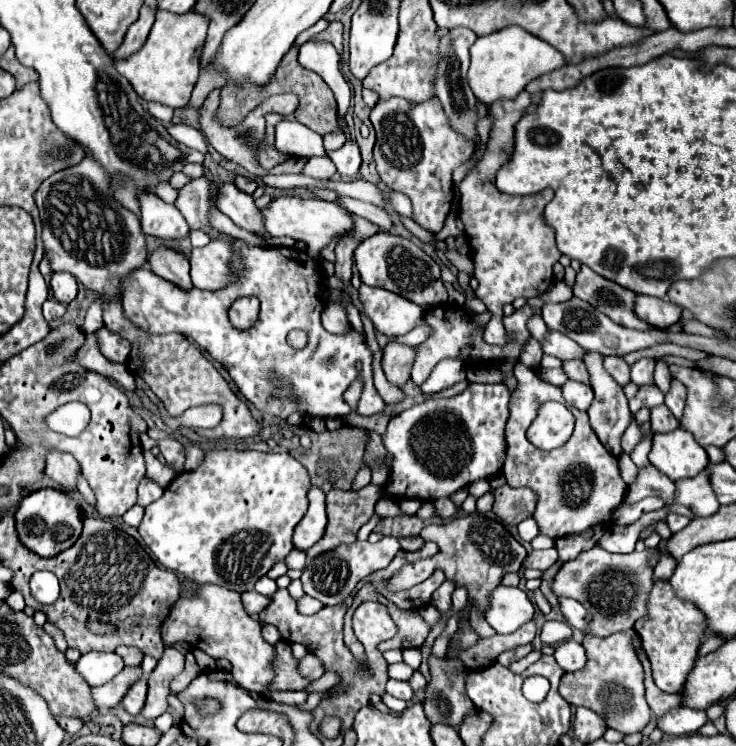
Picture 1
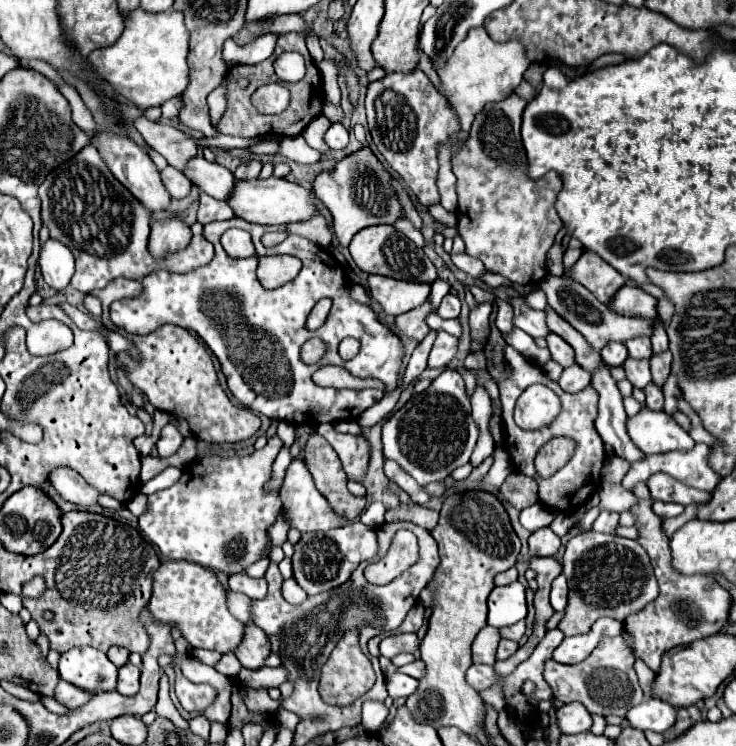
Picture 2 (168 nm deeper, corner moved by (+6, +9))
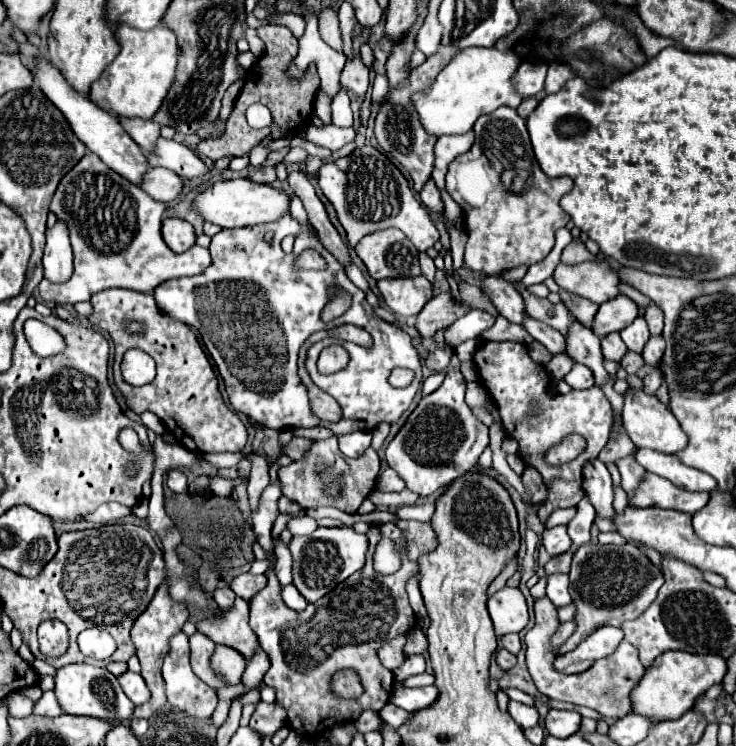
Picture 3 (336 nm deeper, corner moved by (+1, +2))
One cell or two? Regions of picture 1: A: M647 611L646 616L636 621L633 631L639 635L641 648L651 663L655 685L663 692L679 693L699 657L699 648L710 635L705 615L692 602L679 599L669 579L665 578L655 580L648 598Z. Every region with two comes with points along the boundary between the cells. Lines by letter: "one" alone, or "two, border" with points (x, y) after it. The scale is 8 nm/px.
A: one

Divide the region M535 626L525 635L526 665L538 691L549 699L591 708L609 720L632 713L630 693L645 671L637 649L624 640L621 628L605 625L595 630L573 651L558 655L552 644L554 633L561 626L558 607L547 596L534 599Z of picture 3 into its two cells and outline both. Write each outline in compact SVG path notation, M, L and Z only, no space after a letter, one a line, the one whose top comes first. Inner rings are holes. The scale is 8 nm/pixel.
M547 596L534 601L535 626L527 631L524 643L527 645L526 665L538 691L549 699L591 708L609 720L620 719L632 713L630 693L635 684L639 683L646 668L639 660L637 649L627 640L623 640L612 655L597 660L587 671L571 675L558 673L553 667L557 651L552 644L552 637L561 626L557 615L558 607Z
M610 625L599 627L583 642L579 643L573 651L564 655L556 654L553 667L558 673L565 675L583 673L597 660L612 655L623 640L624 634L621 628Z

